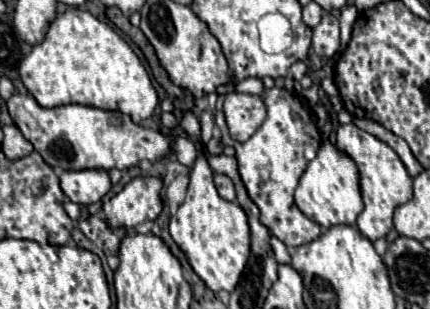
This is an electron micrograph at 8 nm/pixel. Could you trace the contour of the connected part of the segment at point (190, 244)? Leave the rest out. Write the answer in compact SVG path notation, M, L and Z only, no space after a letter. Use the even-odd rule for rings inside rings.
M207 139L197 145L197 159L189 175L187 197L171 217L169 233L173 241L187 253L193 271L211 291L233 291L249 259L249 225L247 215L239 203L231 203L217 195L213 185L213 171L203 153L205 143Z

